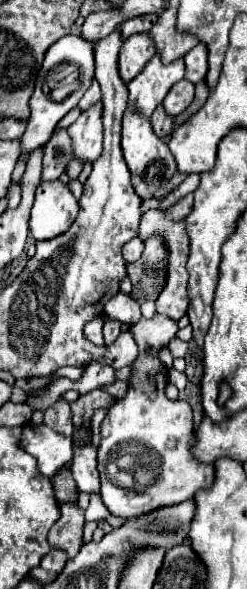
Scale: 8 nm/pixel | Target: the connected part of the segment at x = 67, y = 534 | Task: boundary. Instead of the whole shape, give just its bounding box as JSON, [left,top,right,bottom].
[48,502,84,558]

